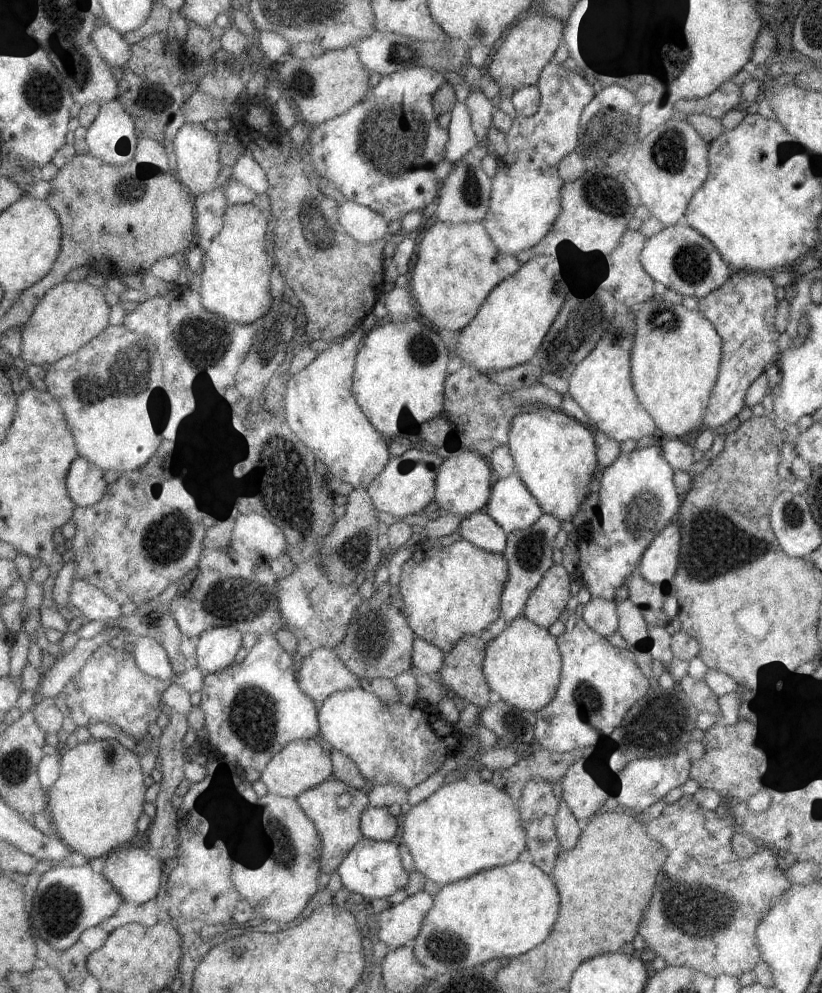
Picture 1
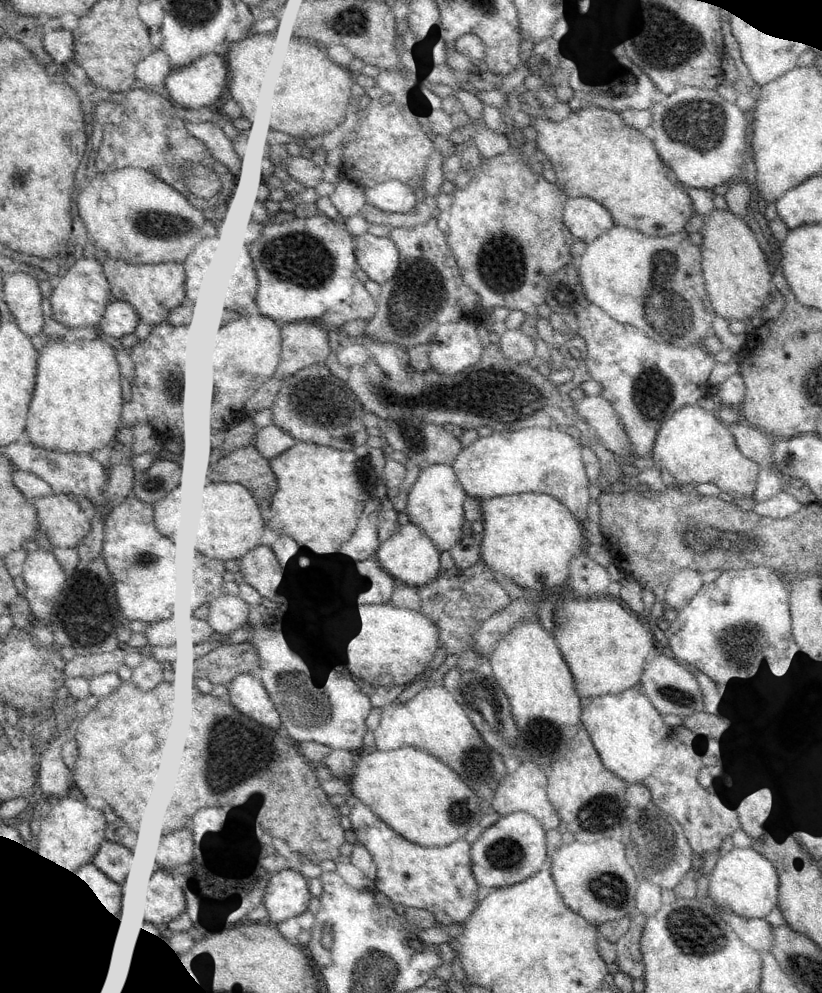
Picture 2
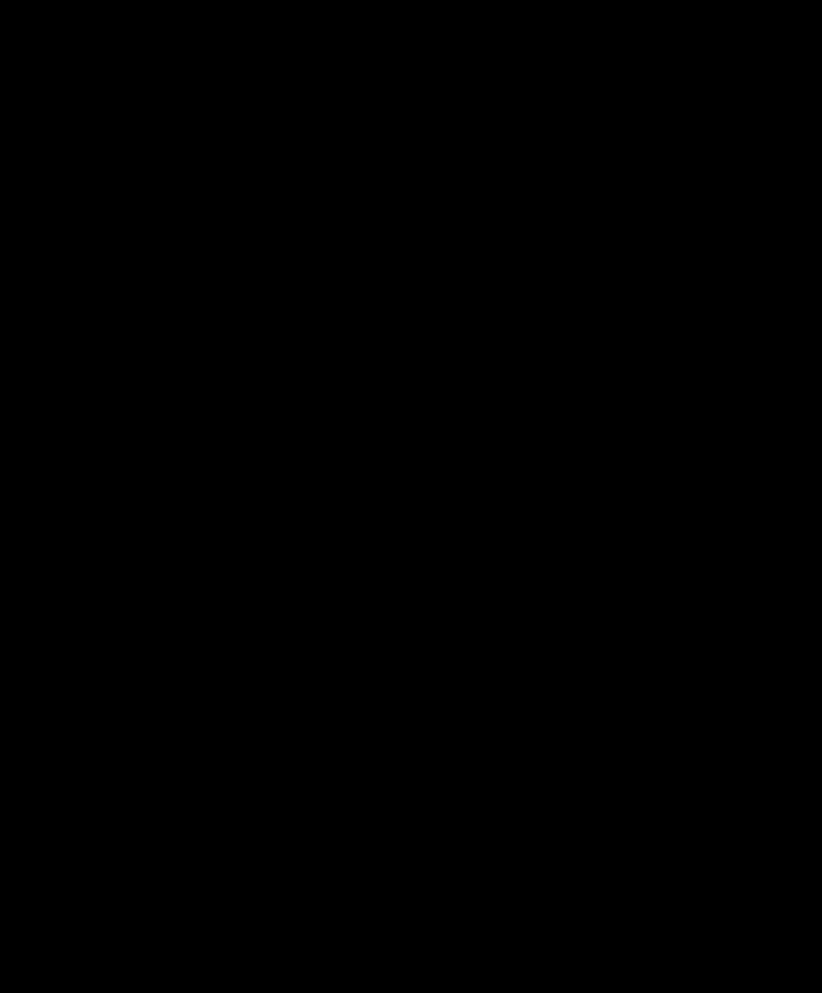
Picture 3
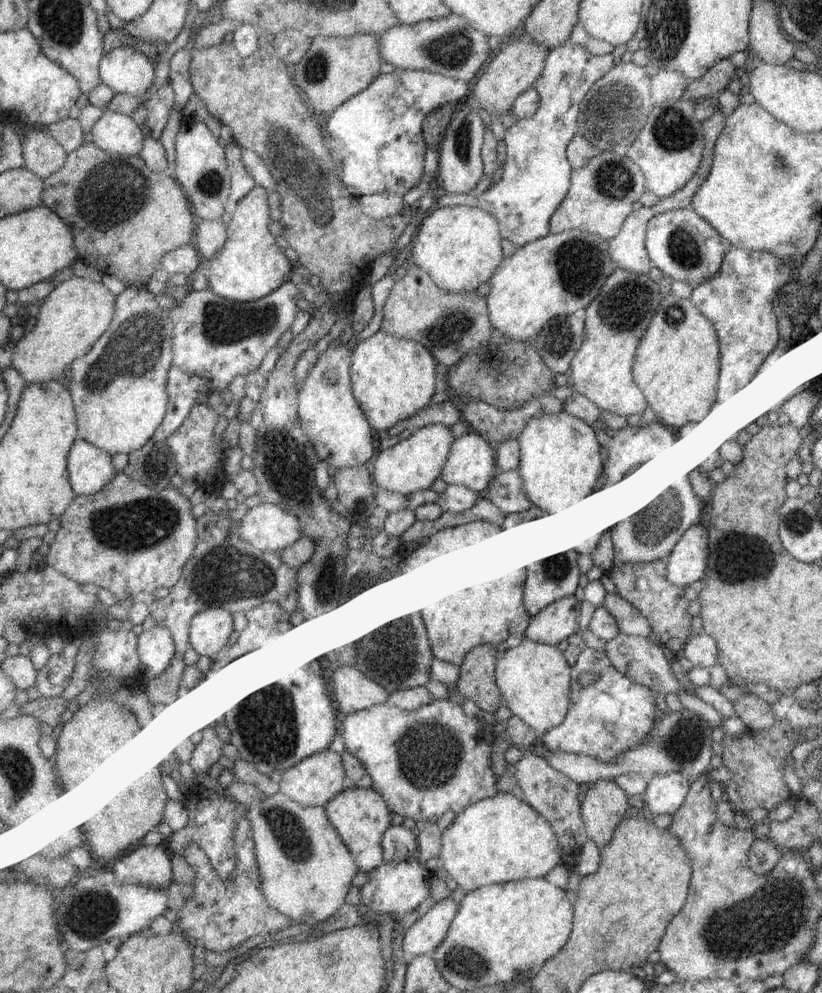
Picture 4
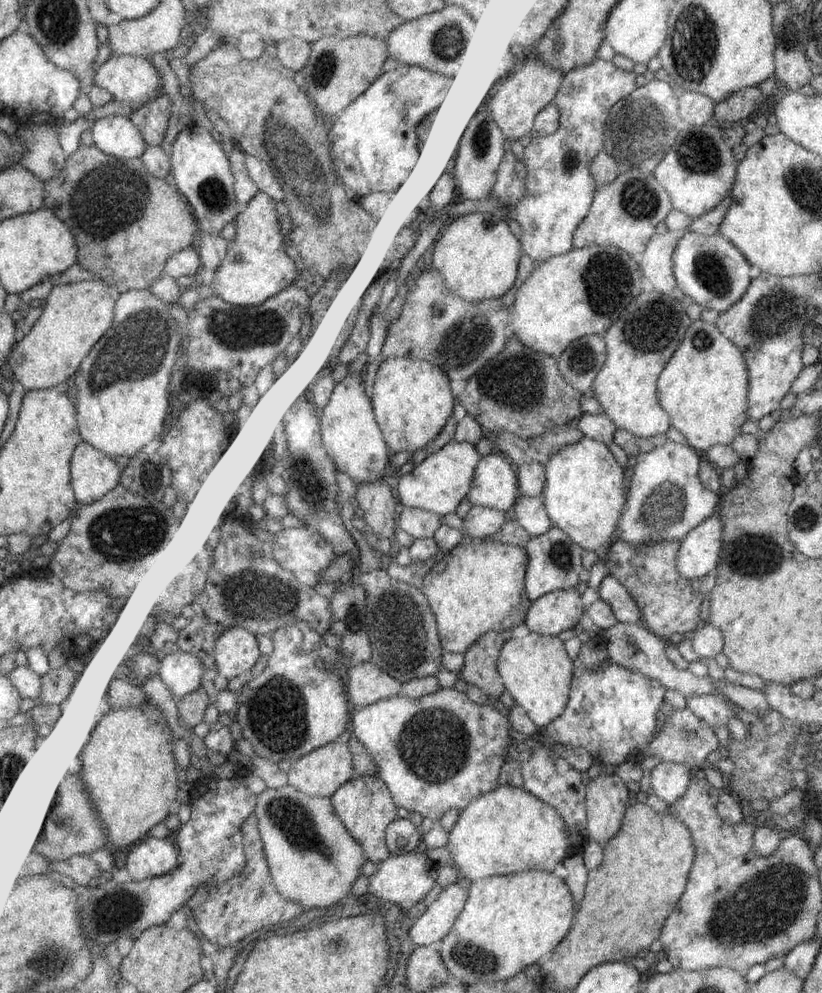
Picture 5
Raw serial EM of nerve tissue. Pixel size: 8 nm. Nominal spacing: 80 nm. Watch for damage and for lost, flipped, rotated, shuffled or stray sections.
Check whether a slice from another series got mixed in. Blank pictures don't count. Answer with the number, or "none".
none

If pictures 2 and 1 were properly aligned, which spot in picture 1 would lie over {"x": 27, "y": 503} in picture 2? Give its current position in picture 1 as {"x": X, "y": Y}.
{"x": 589, "y": 828}

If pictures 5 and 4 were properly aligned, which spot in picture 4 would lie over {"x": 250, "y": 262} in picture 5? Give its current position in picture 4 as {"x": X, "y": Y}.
{"x": 250, "y": 257}

